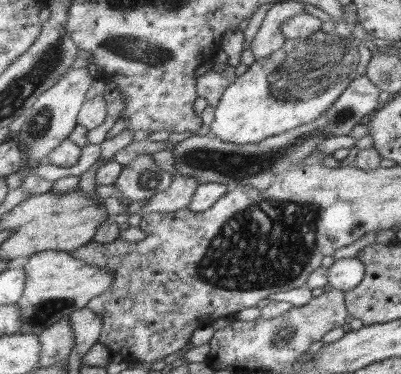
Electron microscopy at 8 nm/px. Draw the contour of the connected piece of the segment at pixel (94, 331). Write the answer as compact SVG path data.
M83 307L68 315L68 323L72 327L72 337L75 340L76 351L81 358L90 351L90 347L99 341L103 327L102 319L90 308Z

